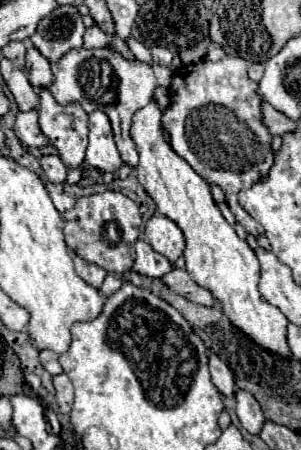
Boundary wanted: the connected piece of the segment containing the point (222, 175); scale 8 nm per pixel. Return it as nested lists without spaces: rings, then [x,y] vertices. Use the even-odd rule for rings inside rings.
[[[226,57],[216,63],[206,59],[198,65],[178,69],[170,87],[172,105],[164,111],[162,121],[168,129],[172,149],[186,159],[204,181],[222,187],[236,221],[258,239],[264,235],[264,227],[240,207],[238,193],[268,175],[274,151],[272,135],[260,117],[262,97],[256,91],[258,83],[248,79],[246,69],[248,61],[242,57]]]

